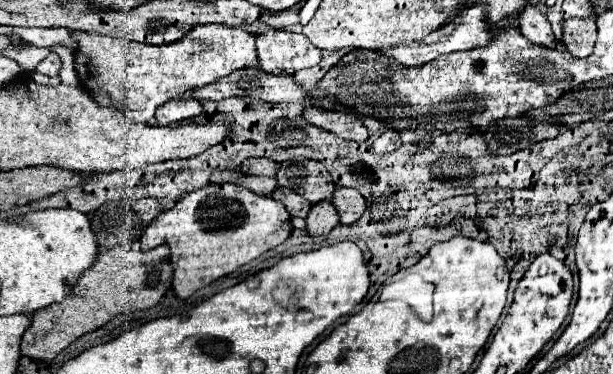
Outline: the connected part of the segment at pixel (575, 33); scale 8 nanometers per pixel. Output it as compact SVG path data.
M595 16L579 20L579 18L569 18L563 20L563 46L577 58L585 58L593 52L597 40L595 32Z

